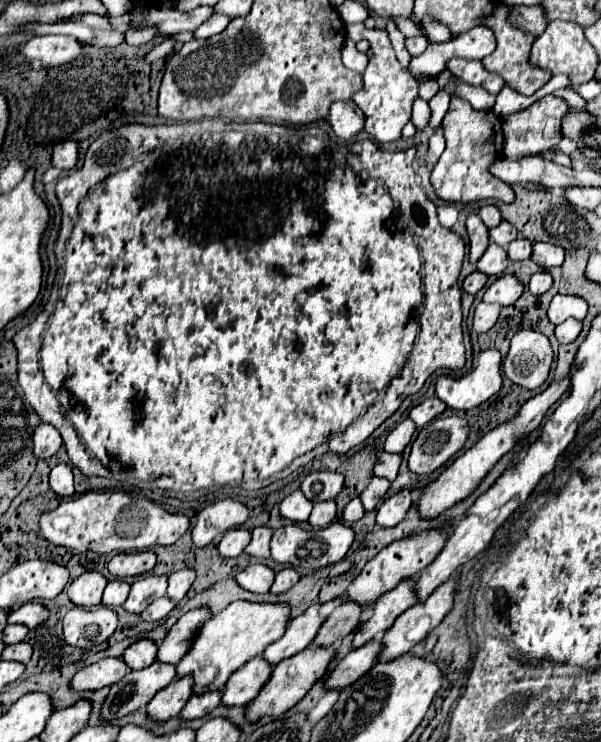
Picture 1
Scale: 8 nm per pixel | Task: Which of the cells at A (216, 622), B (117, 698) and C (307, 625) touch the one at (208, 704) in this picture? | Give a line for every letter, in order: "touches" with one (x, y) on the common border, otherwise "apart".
A: touches (207, 691)
B: apart
C: apart

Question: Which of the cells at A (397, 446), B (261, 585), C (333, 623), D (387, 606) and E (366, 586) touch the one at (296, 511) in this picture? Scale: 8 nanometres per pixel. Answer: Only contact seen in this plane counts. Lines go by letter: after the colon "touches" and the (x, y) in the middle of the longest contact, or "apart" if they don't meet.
A: apart
B: apart
C: apart
D: apart
E: apart

